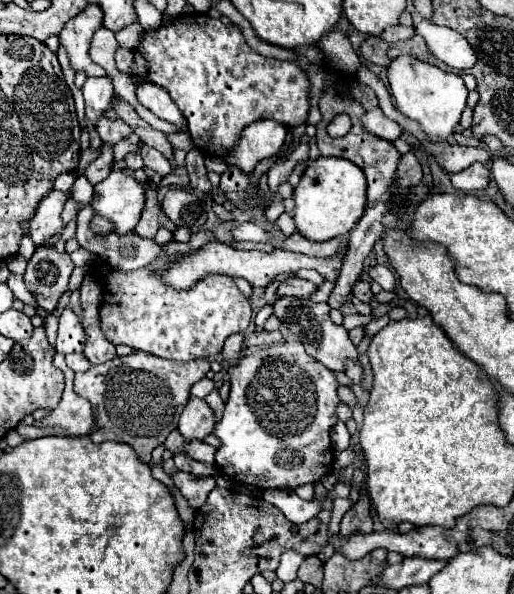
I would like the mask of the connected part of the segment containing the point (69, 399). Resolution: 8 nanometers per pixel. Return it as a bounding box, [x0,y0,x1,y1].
[48,354,94,436]

